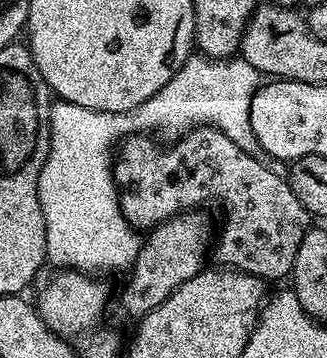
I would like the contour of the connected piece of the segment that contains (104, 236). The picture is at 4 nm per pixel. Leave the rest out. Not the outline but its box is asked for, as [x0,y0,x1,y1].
[38,53,262,273]

